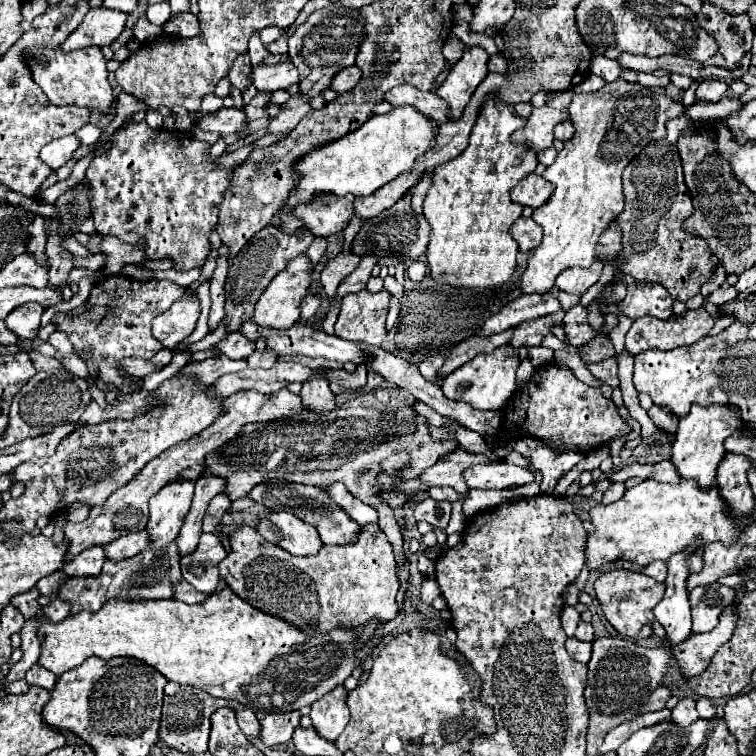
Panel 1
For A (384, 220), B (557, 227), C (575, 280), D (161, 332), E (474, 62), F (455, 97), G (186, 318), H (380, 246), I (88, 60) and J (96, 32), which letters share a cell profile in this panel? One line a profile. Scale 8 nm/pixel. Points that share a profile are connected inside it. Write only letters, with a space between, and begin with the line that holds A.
A H
B
C
D G
E F
I
J

